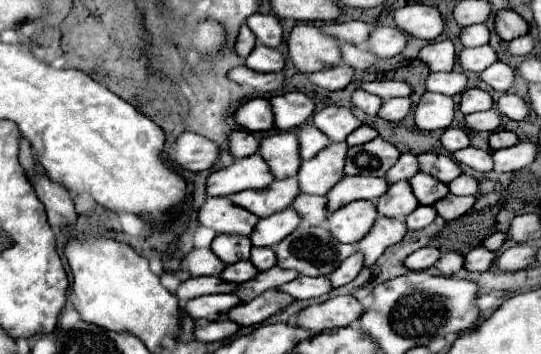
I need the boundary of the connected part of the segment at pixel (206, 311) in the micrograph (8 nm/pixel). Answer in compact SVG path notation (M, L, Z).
M213 294L213 296L199 296L187 302L185 312L193 320L219 320L223 318L233 306L239 304L239 298L235 294Z

